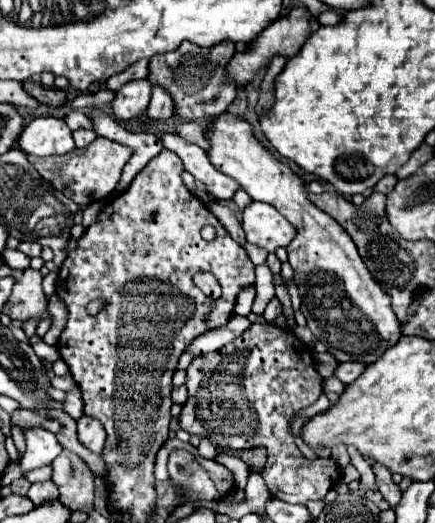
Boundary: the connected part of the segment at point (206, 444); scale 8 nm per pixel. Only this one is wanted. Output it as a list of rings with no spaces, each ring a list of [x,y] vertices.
[[[202,438],[202,440],[200,440],[200,444],[198,444],[198,454],[200,454],[200,456],[204,456],[204,458],[214,460],[214,458],[218,456],[218,448],[216,448],[210,440]]]

